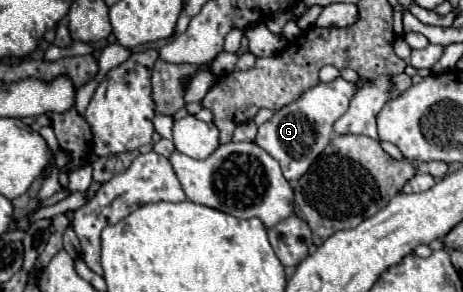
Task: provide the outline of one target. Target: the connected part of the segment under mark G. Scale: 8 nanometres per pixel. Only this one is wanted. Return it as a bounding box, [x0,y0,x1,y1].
[255,77,371,181]

